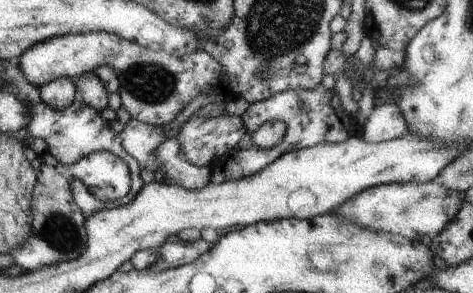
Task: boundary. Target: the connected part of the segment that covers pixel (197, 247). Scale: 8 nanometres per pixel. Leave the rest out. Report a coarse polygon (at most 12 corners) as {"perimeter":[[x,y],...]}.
{"perimeter":[[202,237],[186,243],[164,242],[157,272],[192,263],[213,245]]}

